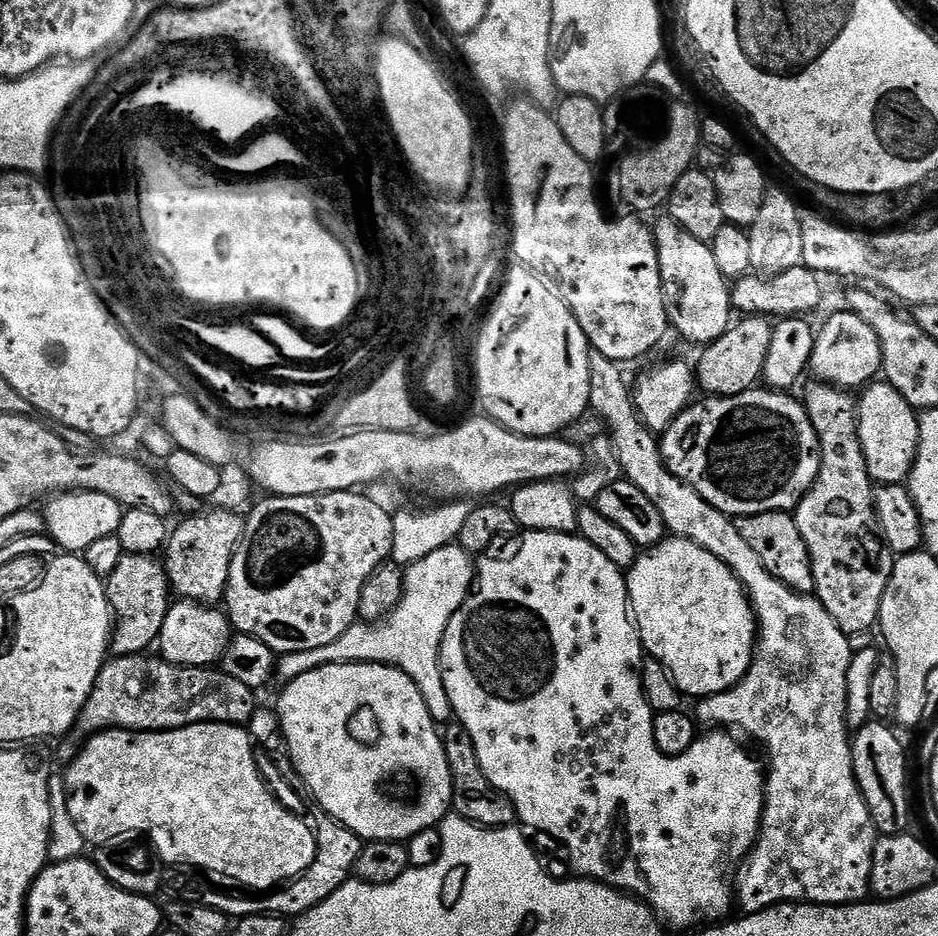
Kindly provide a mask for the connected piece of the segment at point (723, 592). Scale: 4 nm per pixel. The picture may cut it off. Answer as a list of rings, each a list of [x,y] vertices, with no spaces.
[[[669,535],[661,540],[659,544],[653,544],[651,548],[643,549],[637,555],[632,567],[627,569],[626,579],[628,582],[630,615],[636,625],[637,632],[640,634],[643,651],[668,671],[672,676],[673,682],[676,683],[677,688],[680,689],[685,697],[696,696],[695,698],[703,698],[713,696],[719,692],[724,692],[727,688],[732,688],[740,681],[751,664],[752,649],[756,647],[756,637],[758,635],[756,631],[756,615],[752,613],[752,606],[748,603],[748,595],[744,588],[741,587],[740,580],[721,560],[714,558],[714,554],[710,554],[708,550],[702,550],[702,546],[698,546],[686,538]]]

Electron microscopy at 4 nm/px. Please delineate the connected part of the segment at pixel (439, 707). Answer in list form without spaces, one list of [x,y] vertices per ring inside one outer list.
[[[459,543],[442,546],[434,554],[426,554],[418,562],[403,569],[404,588],[400,600],[387,614],[375,622],[351,624],[330,646],[318,646],[318,650],[286,652],[279,657],[275,675],[287,682],[310,670],[318,670],[327,664],[386,664],[401,668],[418,686],[430,710],[430,718],[444,726],[453,719],[452,703],[446,694],[440,669],[440,647],[450,618],[466,602],[476,579],[473,557]]]

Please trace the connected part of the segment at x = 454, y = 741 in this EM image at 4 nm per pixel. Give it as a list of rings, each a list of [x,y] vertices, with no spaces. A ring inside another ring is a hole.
[[[452,722],[443,729],[442,739],[446,750],[446,762],[452,775],[452,803],[455,815],[482,828],[507,828],[517,823],[516,811],[508,800],[496,790],[496,787],[482,774],[482,766],[478,762],[478,754],[474,750],[474,742],[470,734],[458,722]]]

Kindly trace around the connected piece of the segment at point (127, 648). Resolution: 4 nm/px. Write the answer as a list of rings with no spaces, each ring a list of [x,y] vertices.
[[[125,554],[122,562],[118,562],[118,570],[110,574],[112,603],[120,616],[120,632],[110,633],[110,648],[117,657],[141,655],[157,643],[162,630],[162,622],[166,622],[166,614],[170,607],[170,585],[164,565],[155,555]]]

